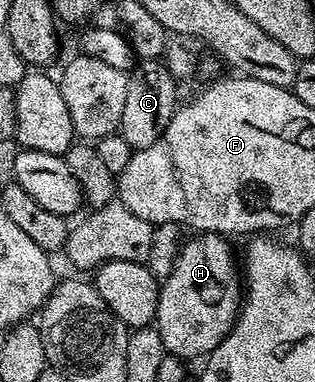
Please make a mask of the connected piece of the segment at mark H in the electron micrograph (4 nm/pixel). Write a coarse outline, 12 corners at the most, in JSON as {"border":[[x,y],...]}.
{"border":[[197,233],[163,279],[154,329],[169,355],[211,354],[236,323],[227,237]]}

